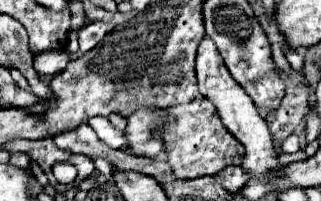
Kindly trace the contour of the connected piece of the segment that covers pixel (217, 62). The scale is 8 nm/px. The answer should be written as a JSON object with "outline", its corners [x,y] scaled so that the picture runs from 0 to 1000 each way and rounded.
{"outline":[[[632,189],[632,209],[620,209],[620,249],[614,249],[614,418],[620,418],[620,458],[651,488],[701,637],[763,726],[763,786],[757,786],[757,836],[776,846],[782,866],[826,866],[850,836],[869,826],[869,796],[857,786],[857,736],[850,736],[850,697],[844,697],[844,667],[838,667],[838,637],[832,637],[832,607],[819,577],[807,577],[794,517],[782,507],[776,468],[720,388],[688,269],[676,259],[676,229],[670,209],[657,209],[657,189]]]}

